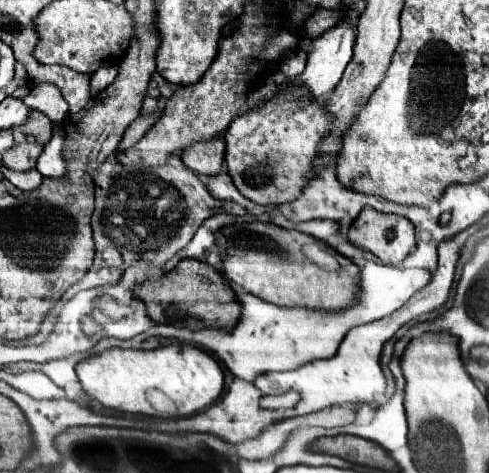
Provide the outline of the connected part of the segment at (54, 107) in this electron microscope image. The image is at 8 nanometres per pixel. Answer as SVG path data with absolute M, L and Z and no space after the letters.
M43 83L38 87L34 85L32 91L26 95L24 103L48 115L48 119L54 125L62 125L68 119L68 105L64 103L62 91L56 85L50 85L50 83Z

